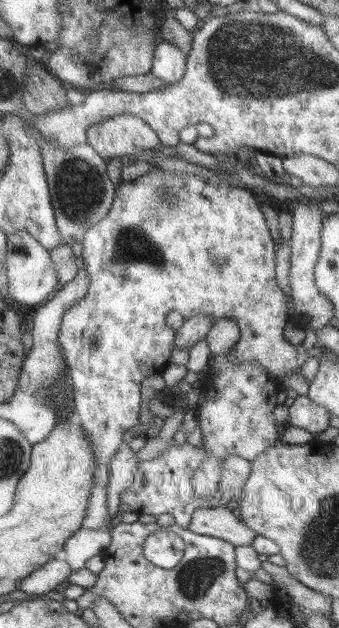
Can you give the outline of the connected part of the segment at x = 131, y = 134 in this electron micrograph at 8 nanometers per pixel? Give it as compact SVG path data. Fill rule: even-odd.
M116 115L88 127L87 143L104 160L136 156L143 150L158 148L161 142L154 129L134 115Z

